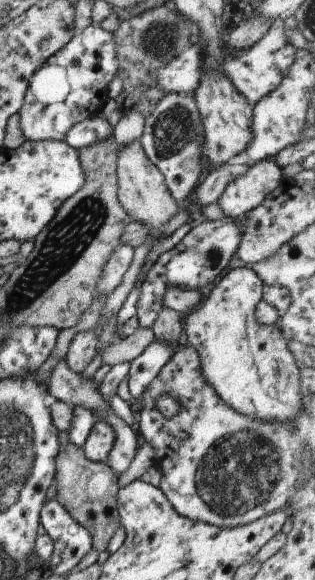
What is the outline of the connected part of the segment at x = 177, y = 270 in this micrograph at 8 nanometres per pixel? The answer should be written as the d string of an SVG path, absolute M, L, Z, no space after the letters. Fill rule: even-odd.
M206 220L192 227L185 236L171 249L159 255L158 259L147 271L146 278L140 287L140 294L136 305L136 316L139 327L149 329L161 305L161 295L155 289L155 283L161 283L159 287L185 288L186 290L205 287L215 281L215 277L223 271L223 267L236 249L240 240L236 222L223 223L222 221Z

